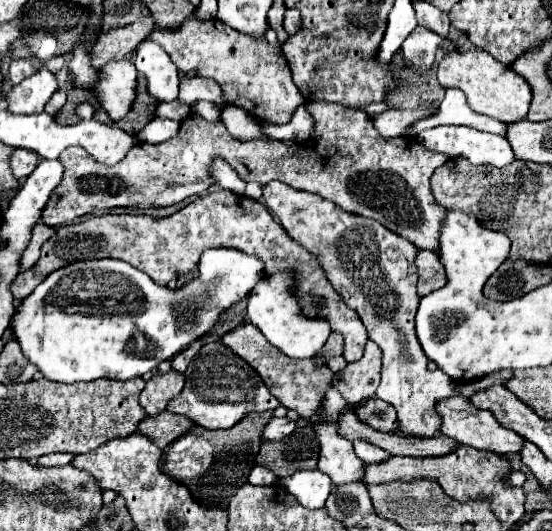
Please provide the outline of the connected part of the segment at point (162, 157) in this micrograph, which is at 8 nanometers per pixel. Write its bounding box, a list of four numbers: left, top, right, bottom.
[43,100,447,252]

